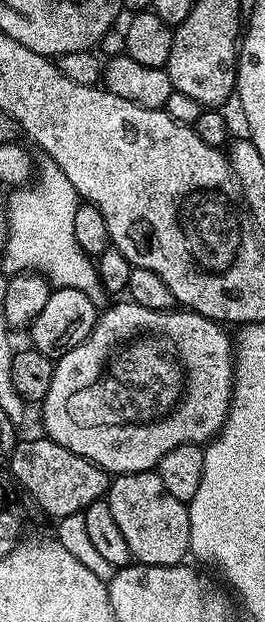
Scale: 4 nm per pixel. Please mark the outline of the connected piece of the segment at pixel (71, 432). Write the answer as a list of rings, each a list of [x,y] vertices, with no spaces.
[[[131,299],[120,300],[124,301],[118,302],[117,305],[110,306],[111,304],[109,304],[97,316],[96,326],[92,328],[90,335],[81,345],[66,351],[55,362],[54,379],[50,379],[50,391],[46,391],[46,399],[42,402],[42,409],[44,409],[43,432],[46,436],[54,443],[66,447],[66,451],[74,451],[74,455],[82,455],[109,475],[146,473],[155,470],[159,466],[160,460],[170,451],[174,451],[174,447],[179,445],[203,446],[211,441],[223,427],[232,402],[234,341],[230,333],[227,333],[229,330],[221,322],[211,321],[209,317],[203,317],[201,313],[194,313],[191,309],[183,307],[154,310]]]

